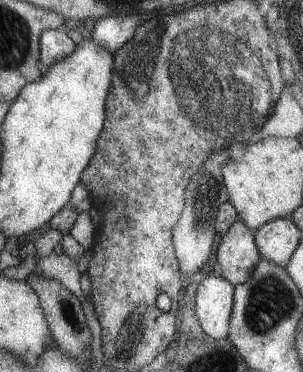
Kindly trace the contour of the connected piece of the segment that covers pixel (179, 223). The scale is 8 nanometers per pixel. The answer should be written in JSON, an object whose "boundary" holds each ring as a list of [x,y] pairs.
{"boundary":[[[222,148],[222,150],[212,152],[212,155],[208,156],[203,164],[200,164],[195,175],[189,179],[186,185],[186,191],[183,193],[183,211],[180,212],[179,220],[176,220],[171,229],[175,256],[180,262],[180,272],[184,272],[184,276],[198,272],[198,268],[202,268],[204,263],[208,262],[210,250],[212,250],[212,238],[215,234],[216,210],[220,204],[229,201],[221,173],[222,164],[226,164],[228,160],[226,149]]]}

